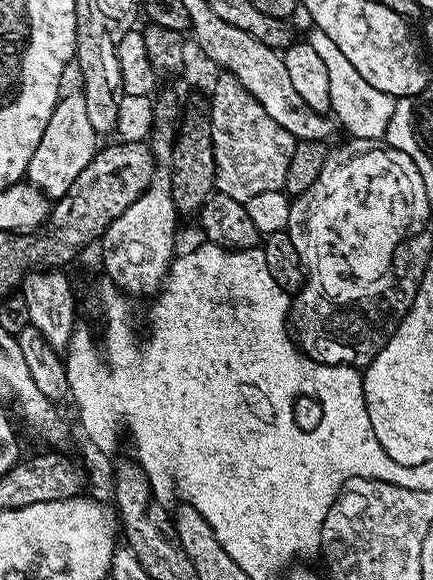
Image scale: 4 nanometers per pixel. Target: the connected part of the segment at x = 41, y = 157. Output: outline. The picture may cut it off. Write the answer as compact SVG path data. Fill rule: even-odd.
M79 92L69 95L66 93L58 99L57 106L52 111L47 127L43 130L43 135L35 148L35 153L32 154L25 175L28 183L40 189L51 200L62 197L99 150L97 140L99 134L88 121L85 97Z

